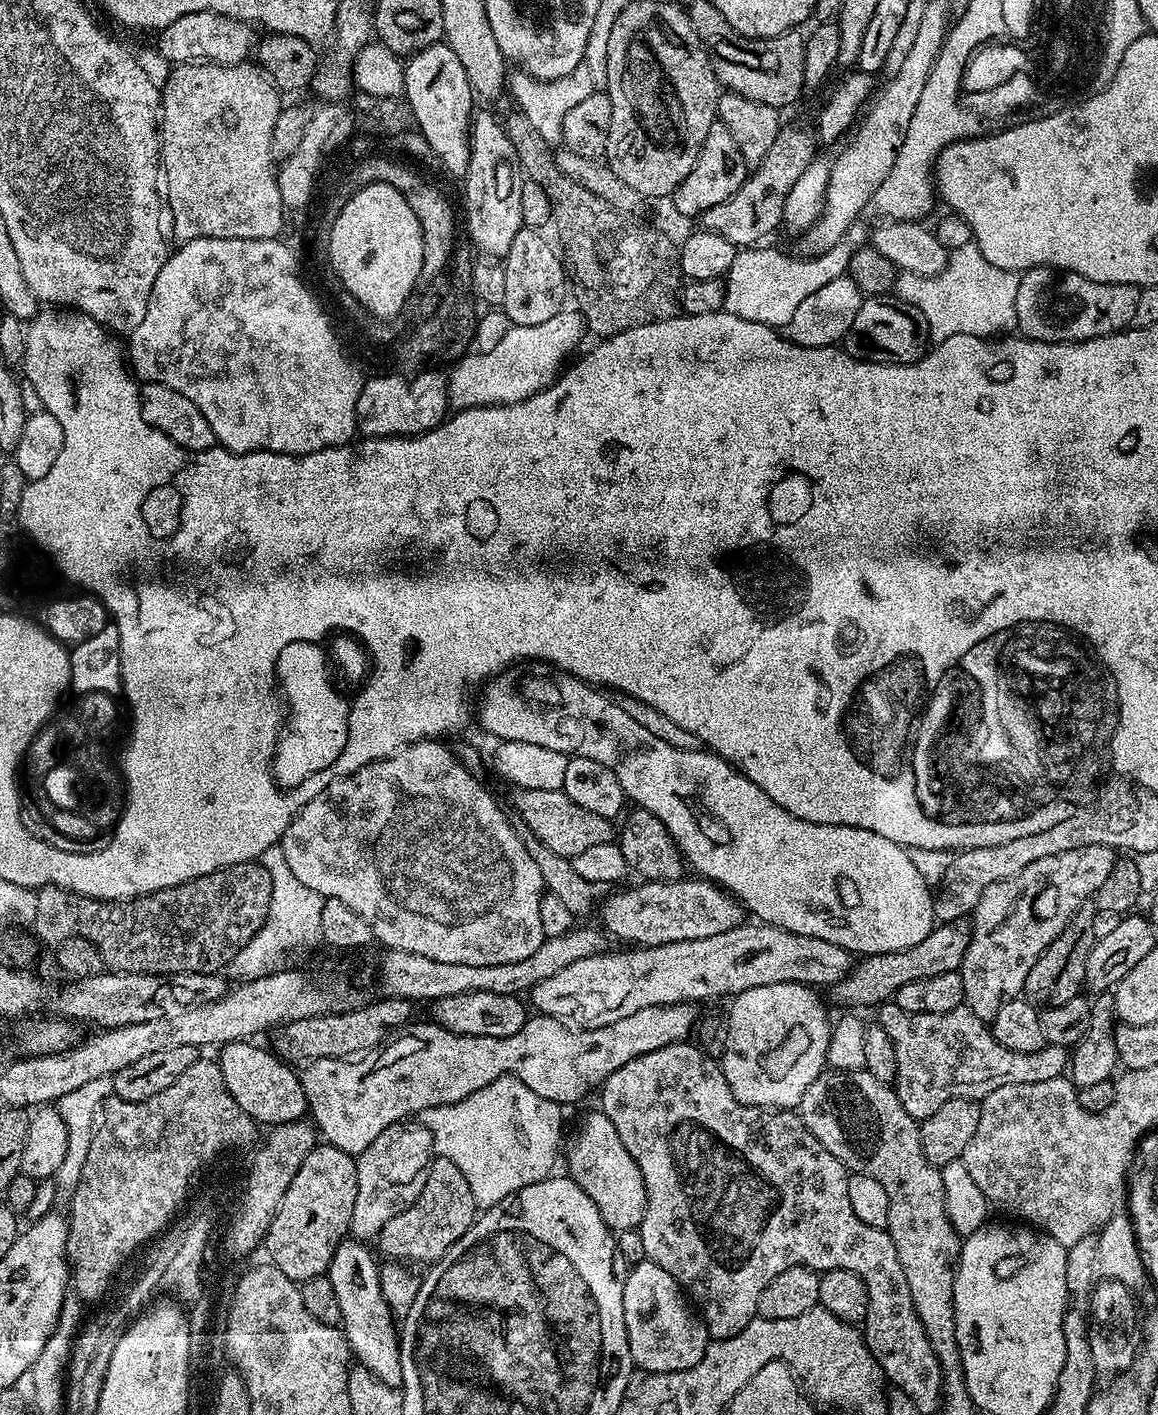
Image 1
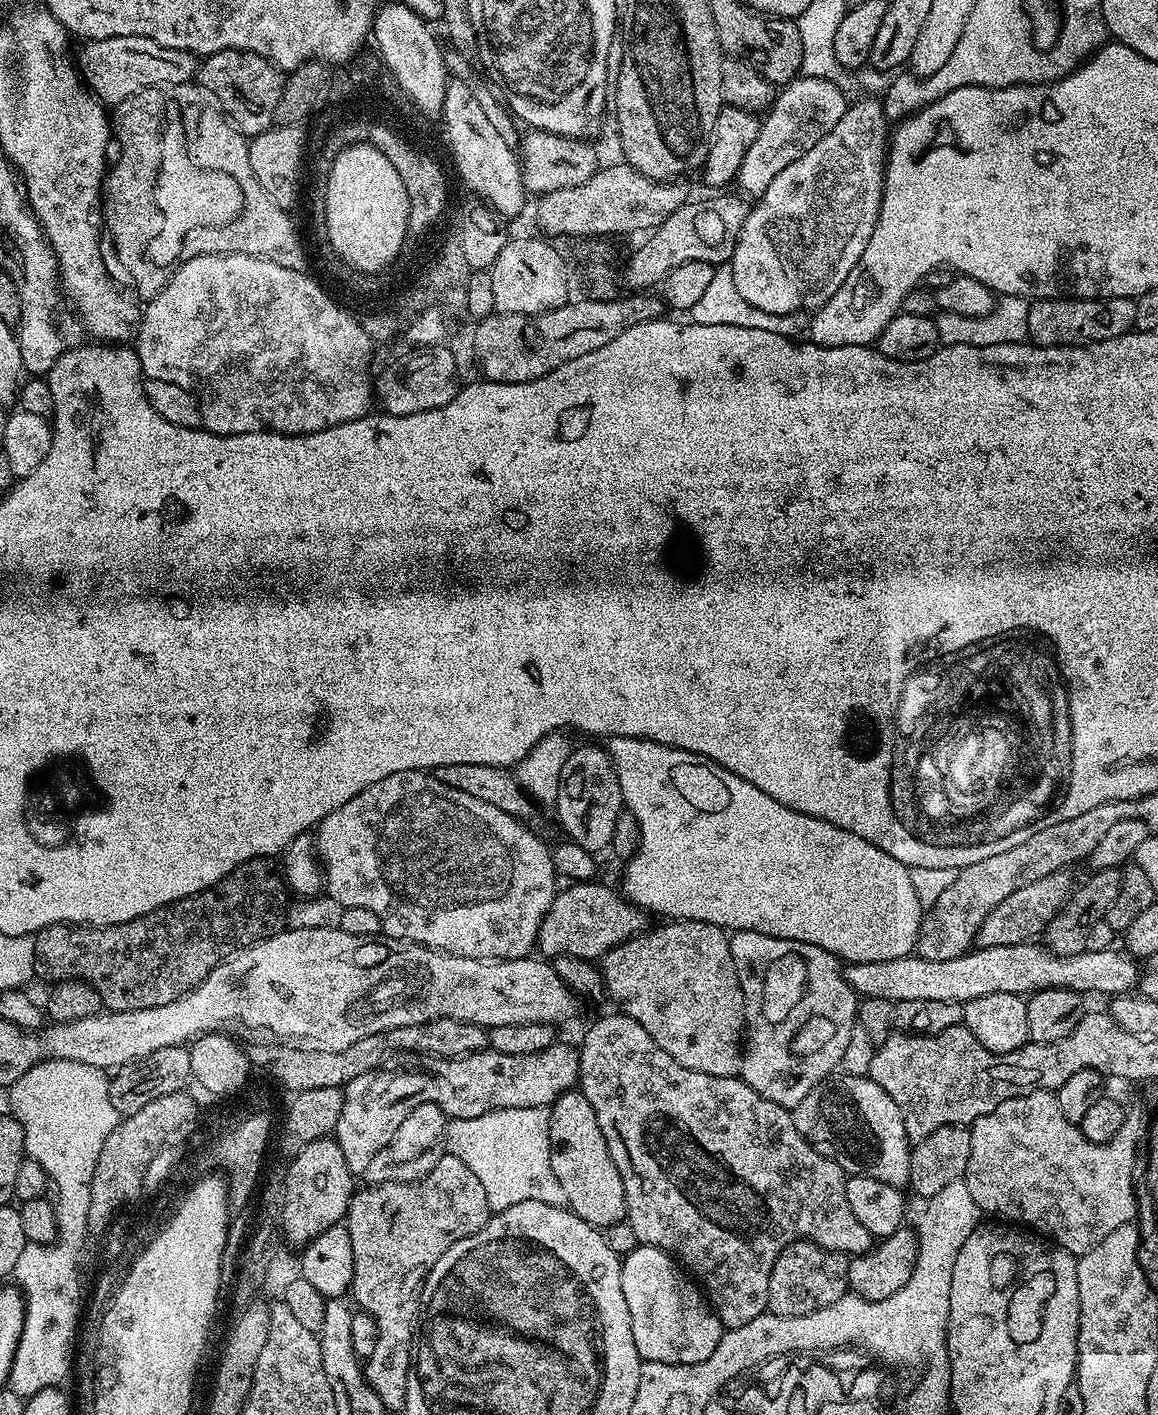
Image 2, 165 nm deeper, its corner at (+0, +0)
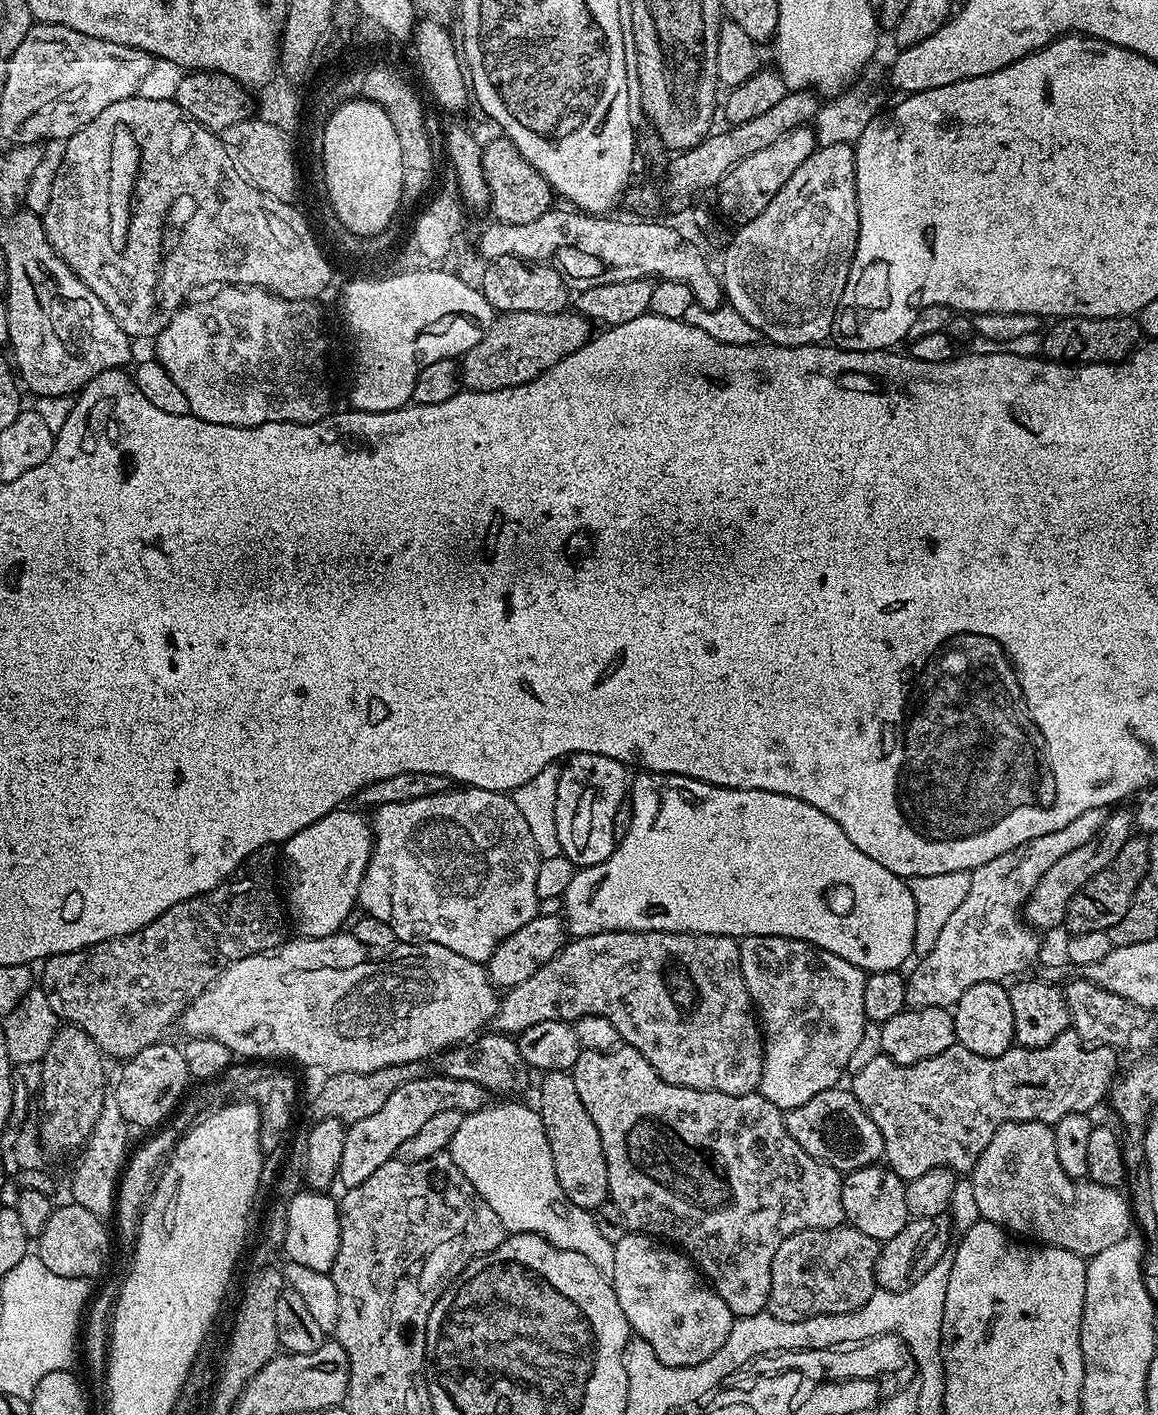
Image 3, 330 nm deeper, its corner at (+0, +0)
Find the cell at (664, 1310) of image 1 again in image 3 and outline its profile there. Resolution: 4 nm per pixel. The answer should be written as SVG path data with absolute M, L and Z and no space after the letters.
M647 1234L626 1235L616 1243L610 1279L618 1294L618 1306L622 1306L622 1314L626 1314L629 1329L644 1340L666 1366L698 1366L698 1362L706 1362L706 1358L710 1358L710 1354L726 1342L734 1319L730 1306L722 1302L700 1269L675 1247L657 1242Z

